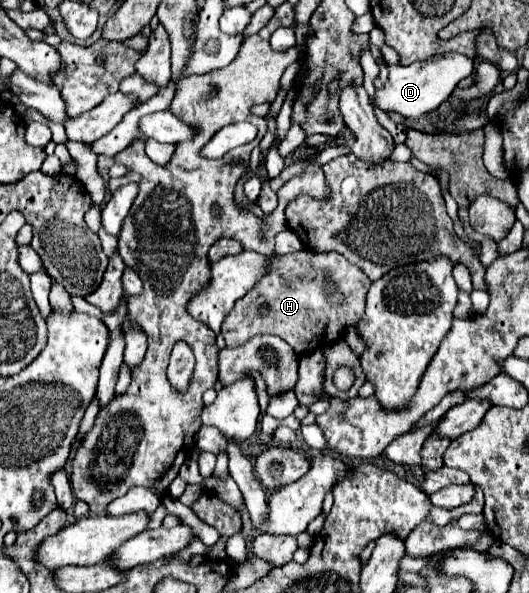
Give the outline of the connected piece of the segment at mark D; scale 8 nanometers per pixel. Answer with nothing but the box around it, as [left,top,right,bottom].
[372,52,474,118]

